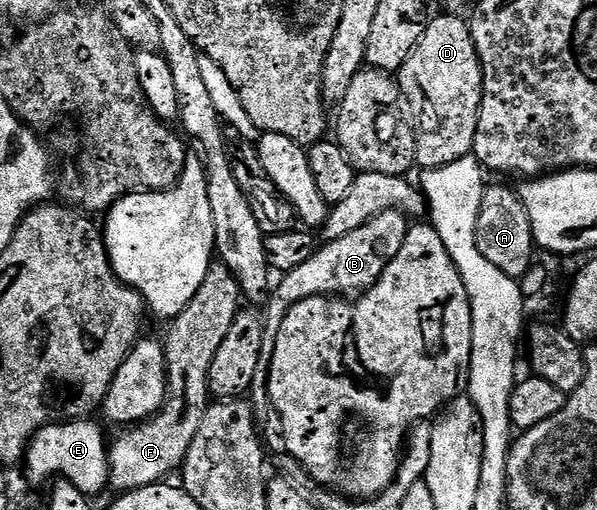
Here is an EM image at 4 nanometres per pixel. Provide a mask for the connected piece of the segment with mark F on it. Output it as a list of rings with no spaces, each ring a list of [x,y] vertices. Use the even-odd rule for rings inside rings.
[[[213,263],[209,274],[203,280],[195,297],[187,303],[181,314],[171,321],[168,326],[169,338],[164,338],[163,344],[166,357],[166,399],[162,409],[148,420],[126,428],[117,438],[112,438],[108,446],[109,457],[109,485],[117,488],[118,494],[130,493],[133,489],[142,489],[148,485],[164,482],[168,473],[173,473],[185,464],[185,456],[191,447],[191,439],[199,431],[199,423],[203,423],[203,415],[211,404],[209,391],[209,372],[211,359],[215,359],[215,351],[227,339],[227,331],[231,331],[231,323],[235,323],[238,313],[243,308],[243,296],[240,285],[233,277],[231,270],[222,263]]]

